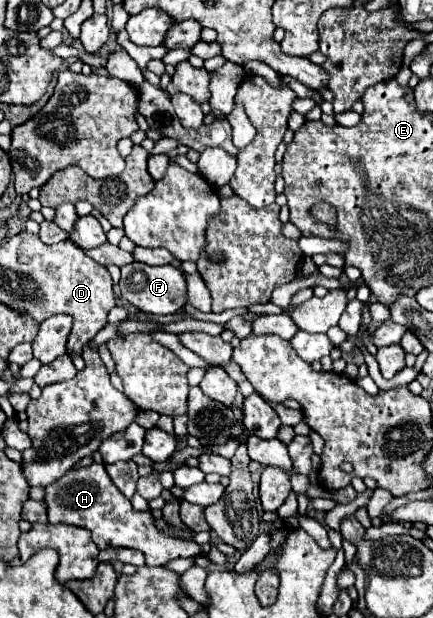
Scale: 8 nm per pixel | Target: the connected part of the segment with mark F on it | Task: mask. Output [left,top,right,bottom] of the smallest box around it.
[120,263,186,315]

